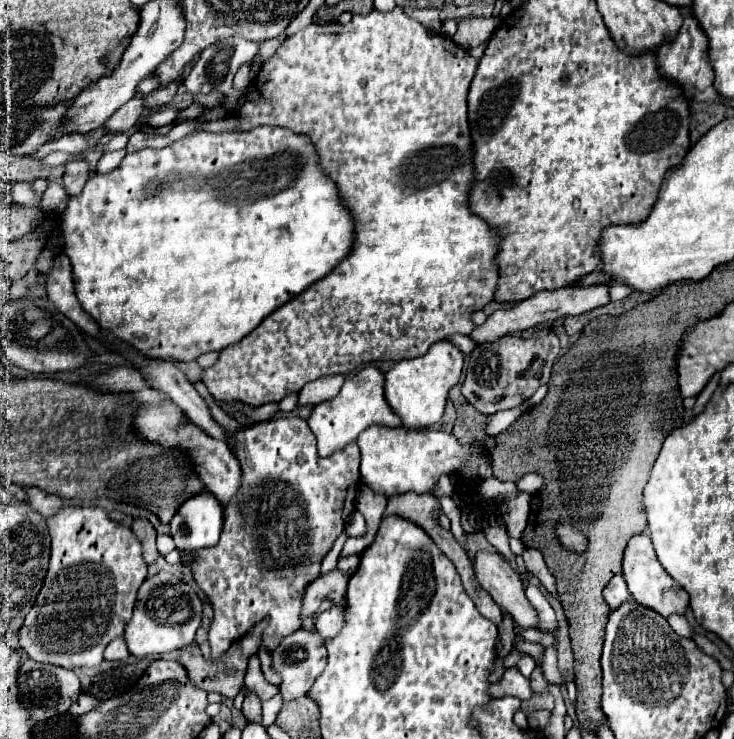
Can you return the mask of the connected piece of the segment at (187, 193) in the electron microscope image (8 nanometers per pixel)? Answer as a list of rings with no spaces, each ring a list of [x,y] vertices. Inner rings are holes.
[[[258,126],[248,132],[194,132],[182,140],[154,150],[144,148],[126,154],[116,170],[110,174],[94,174],[82,194],[68,198],[68,206],[62,214],[64,226],[64,252],[72,264],[72,278],[76,296],[80,296],[82,308],[98,322],[106,332],[124,340],[134,350],[148,358],[170,358],[170,360],[196,360],[200,354],[212,350],[224,350],[230,344],[238,344],[248,336],[270,312],[298,296],[310,284],[330,274],[338,262],[342,262],[354,242],[354,220],[350,210],[336,192],[334,180],[320,168],[318,150],[306,134],[296,134],[280,126]]]

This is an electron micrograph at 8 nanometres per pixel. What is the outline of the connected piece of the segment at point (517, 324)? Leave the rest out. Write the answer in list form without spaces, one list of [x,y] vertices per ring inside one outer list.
[[[596,284],[596,286],[568,286],[568,288],[560,288],[560,290],[542,290],[532,294],[530,298],[518,302],[514,308],[510,310],[496,310],[492,316],[488,316],[488,320],[482,326],[474,326],[474,330],[470,332],[470,338],[474,342],[494,342],[506,334],[514,334],[518,330],[526,330],[532,326],[538,326],[546,320],[556,320],[560,316],[576,316],[576,314],[584,314],[588,310],[594,310],[598,306],[604,306],[608,302],[608,286],[606,284]]]

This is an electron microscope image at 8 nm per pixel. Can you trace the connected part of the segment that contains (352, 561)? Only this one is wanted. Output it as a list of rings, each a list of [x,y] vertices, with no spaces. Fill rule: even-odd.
[[[352,554],[346,558],[342,558],[338,561],[338,569],[341,570],[343,573],[347,573],[349,570],[350,572],[354,572],[358,567],[360,562],[360,556],[357,554]]]

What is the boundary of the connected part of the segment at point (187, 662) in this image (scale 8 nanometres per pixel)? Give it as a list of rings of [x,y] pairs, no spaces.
[[[256,624],[250,634],[246,634],[242,640],[238,640],[238,642],[234,642],[234,644],[230,646],[228,658],[224,656],[222,660],[212,660],[212,662],[206,660],[206,658],[202,658],[198,646],[192,644],[192,646],[188,646],[188,648],[182,650],[180,662],[184,664],[184,668],[186,668],[186,672],[188,672],[188,678],[192,680],[194,686],[198,686],[198,688],[202,688],[202,690],[206,690],[206,692],[220,692],[222,696],[226,696],[226,698],[232,700],[232,698],[236,698],[236,694],[240,692],[240,688],[242,688],[242,684],[244,684],[244,672],[246,672],[248,656],[256,654],[262,632],[264,632],[264,630],[260,628],[260,624]]]

